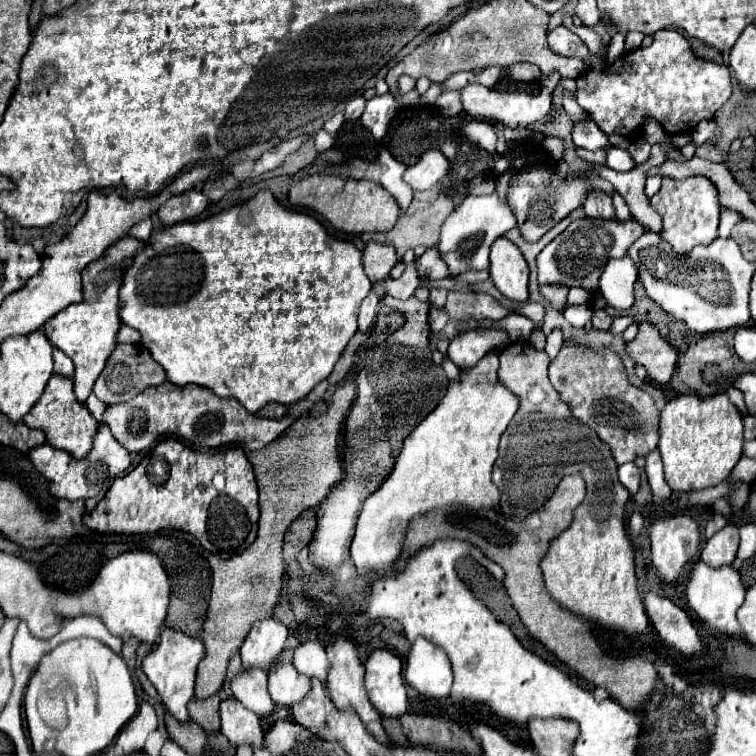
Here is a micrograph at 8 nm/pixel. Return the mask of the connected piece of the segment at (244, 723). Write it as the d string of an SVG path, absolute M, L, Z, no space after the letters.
M225 698L219 704L219 716L221 716L221 732L229 738L233 746L249 744L249 746L261 746L263 744L263 730L259 724L259 718L243 708L243 704L235 698Z

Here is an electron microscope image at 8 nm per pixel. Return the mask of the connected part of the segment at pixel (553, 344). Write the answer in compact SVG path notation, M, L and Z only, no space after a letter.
M555 328L555 330L547 336L547 346L545 346L545 352L547 352L549 356L555 356L555 354L559 352L561 344L563 344L563 332L561 332L559 328Z

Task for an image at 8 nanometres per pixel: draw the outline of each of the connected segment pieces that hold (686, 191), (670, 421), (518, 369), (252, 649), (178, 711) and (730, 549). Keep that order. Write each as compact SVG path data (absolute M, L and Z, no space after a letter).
M691 176L685 180L663 178L661 190L651 198L651 206L663 218L663 232L659 236L667 240L677 254L685 254L693 246L709 244L717 238L719 212L721 212L717 190L713 190L713 184L701 176Z
M679 394L661 410L659 452L671 490L693 492L725 482L743 452L743 416L727 394L701 398Z
M521 342L507 346L499 360L499 380L519 396L521 406L501 436L499 458L493 468L493 482L501 490L501 500L495 510L505 518L525 518L535 506L551 498L563 476L583 474L587 496L573 512L569 528L551 540L541 560L547 590L563 608L595 620L601 626L621 630L627 636L647 634L649 618L645 616L645 606L639 596L633 542L625 526L629 492L617 478L617 464L609 446L599 440L595 430L579 422L559 398L547 378L549 356L545 352Z
M275 616L257 620L241 646L243 668L261 668L265 672L277 664L277 656L281 654L287 640L287 626Z
M163 628L161 642L157 644L155 650L151 650L143 658L143 672L147 674L147 678L151 680L151 684L157 688L159 696L163 698L165 708L177 720L189 720L187 704L193 698L193 680L195 680L197 664L205 656L203 652L205 652L205 648L203 648L203 642L199 638L187 636L185 632L175 630L175 628Z
M727 524L723 530L719 530L713 538L705 542L705 548L701 550L701 560L705 560L705 564L713 568L733 564L737 548L739 548L739 528L735 524Z

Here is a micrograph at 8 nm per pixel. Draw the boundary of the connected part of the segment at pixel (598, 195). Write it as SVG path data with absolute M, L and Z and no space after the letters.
M595 190L595 192L591 192L583 208L585 208L585 214L587 214L589 218L617 220L611 196L609 196L609 194L605 194L605 192L601 192L601 190Z

